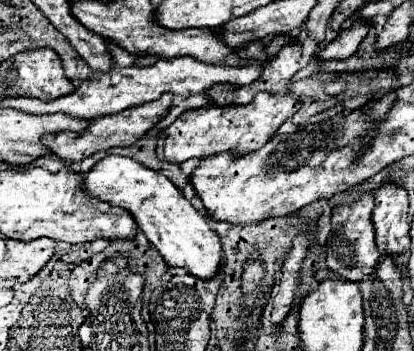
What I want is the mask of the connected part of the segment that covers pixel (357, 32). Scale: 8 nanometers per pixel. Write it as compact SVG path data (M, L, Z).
M352 18L352 26L348 30L342 30L322 52L318 52L318 58L322 60L332 60L332 58L350 58L358 44L364 40L366 36L366 28L368 28L368 22L364 20L356 20Z

